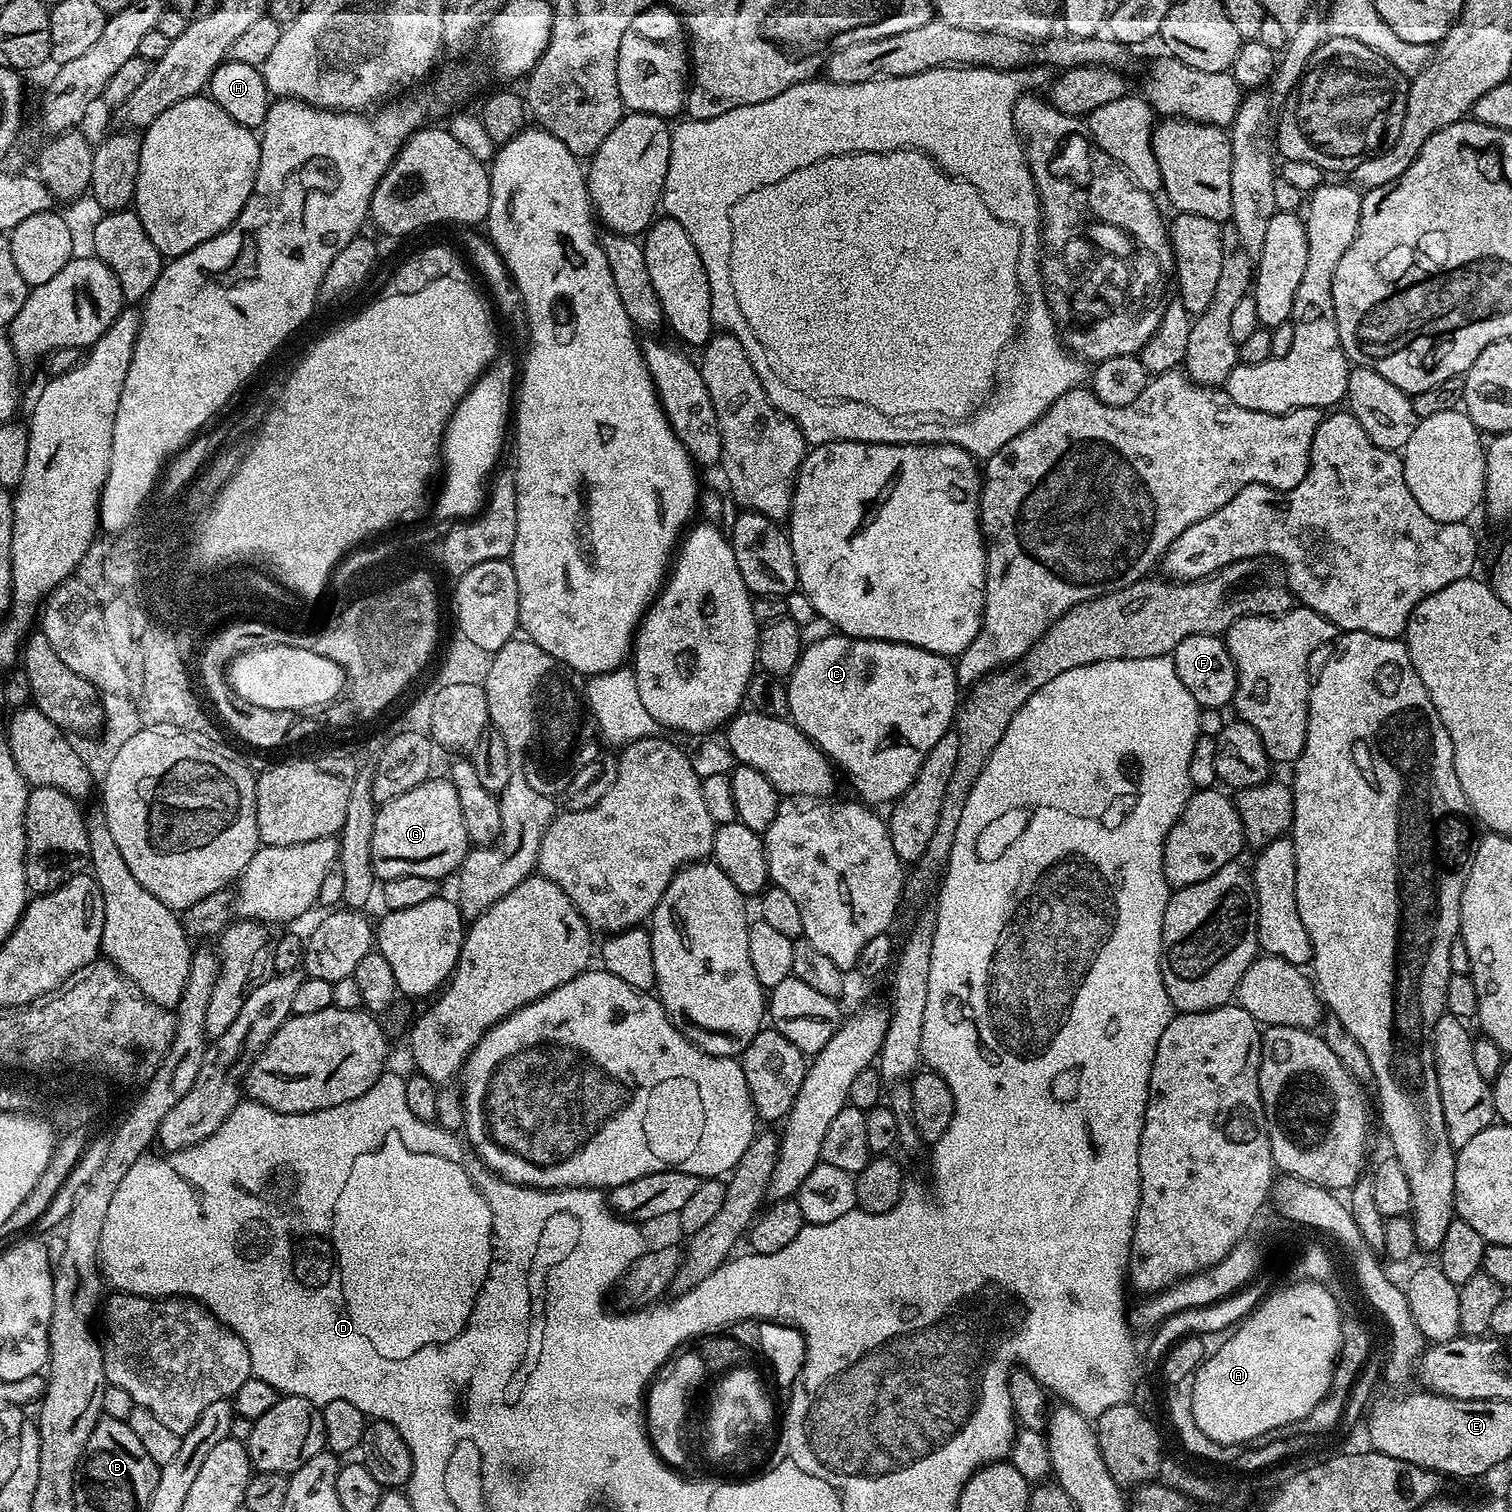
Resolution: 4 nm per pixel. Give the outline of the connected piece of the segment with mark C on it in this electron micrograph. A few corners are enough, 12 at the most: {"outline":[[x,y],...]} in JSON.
{"outline":[[831,634],[788,716],[891,805],[953,727],[956,665]]}

